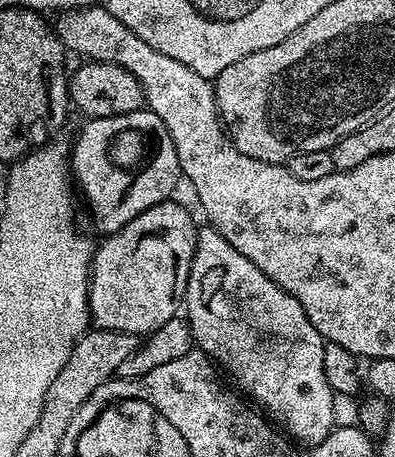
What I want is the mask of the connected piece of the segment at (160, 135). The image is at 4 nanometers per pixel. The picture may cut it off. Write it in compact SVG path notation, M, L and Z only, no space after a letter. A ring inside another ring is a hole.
M149 110L130 112L127 116L110 116L109 118L91 118L87 125L75 136L75 145L69 148L71 175L78 191L87 199L87 204L95 208L91 216L103 234L120 232L137 214L157 206L163 200L172 199L175 187L181 184L177 146L173 146L173 138L169 138L169 130L157 114ZM122 131L139 131L146 135L150 147L155 147L146 157L145 162L134 170L122 168L111 160L111 144L115 136Z

